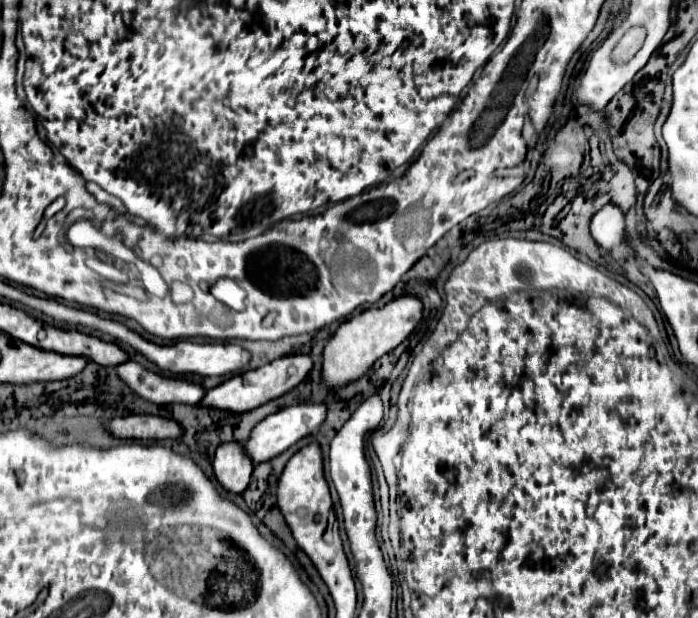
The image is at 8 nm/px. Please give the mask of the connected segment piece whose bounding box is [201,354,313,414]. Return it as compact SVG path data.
M293 354L293 356L283 356L283 358L277 358L257 370L247 370L243 374L237 374L225 382L221 382L219 386L211 388L205 392L205 398L201 402L201 406L211 406L211 408L217 408L217 410L229 410L229 412L249 412L253 408L259 408L261 404L273 400L273 398L279 398L281 394L289 392L291 388L295 388L311 370L313 366L313 360L311 356L305 356L305 354Z

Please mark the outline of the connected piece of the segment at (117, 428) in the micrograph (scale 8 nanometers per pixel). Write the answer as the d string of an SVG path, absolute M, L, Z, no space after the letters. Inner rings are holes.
M151 414L113 418L107 422L107 430L115 438L137 438L137 440L165 440L179 438L183 434L181 426L175 420Z

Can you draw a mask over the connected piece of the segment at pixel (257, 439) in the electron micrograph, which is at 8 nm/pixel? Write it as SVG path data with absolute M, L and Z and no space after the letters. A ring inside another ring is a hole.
M297 404L297 406L289 406L287 410L279 410L271 416L267 416L263 422L259 422L259 426L255 426L255 430L251 430L251 438L247 438L247 442L243 442L243 448L245 448L247 456L253 460L253 464L267 462L267 460L279 456L281 452L285 452L297 440L313 434L315 428L323 422L325 412L327 412L327 408L323 404Z

